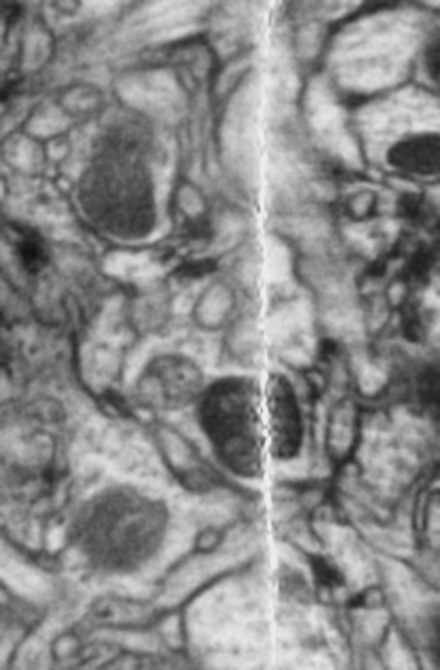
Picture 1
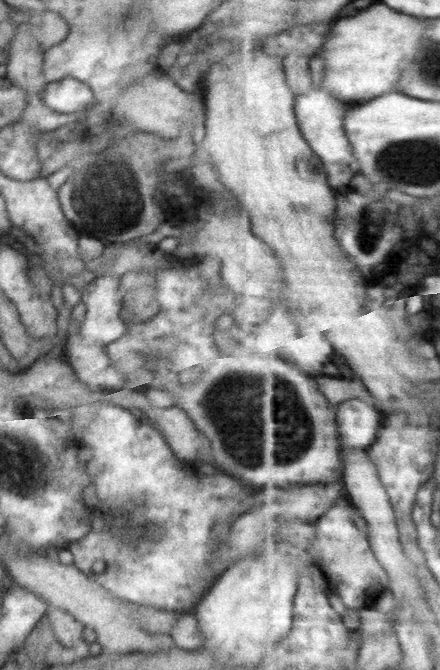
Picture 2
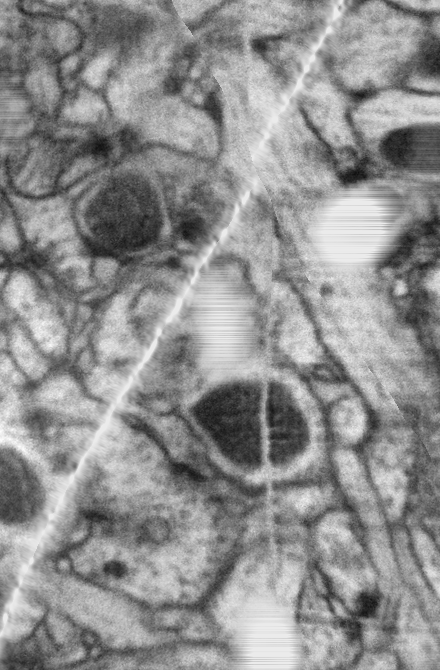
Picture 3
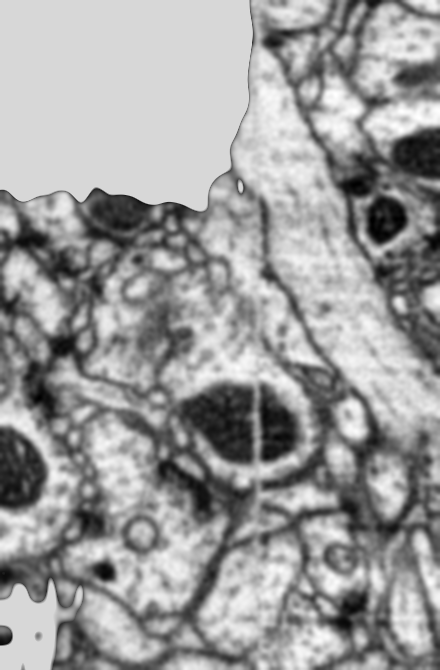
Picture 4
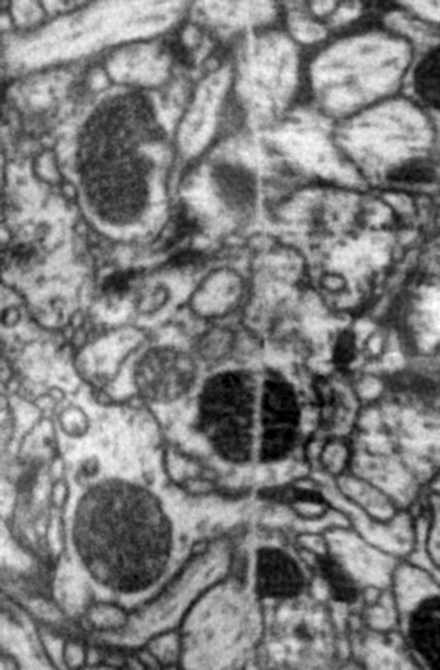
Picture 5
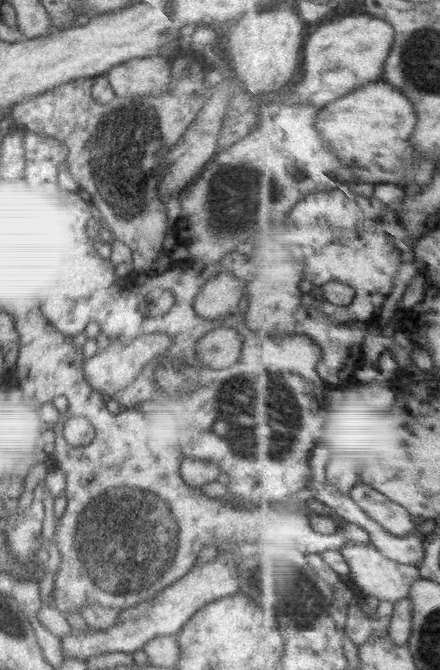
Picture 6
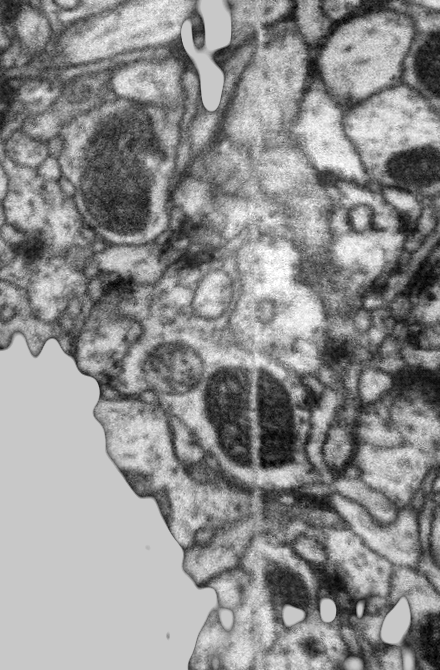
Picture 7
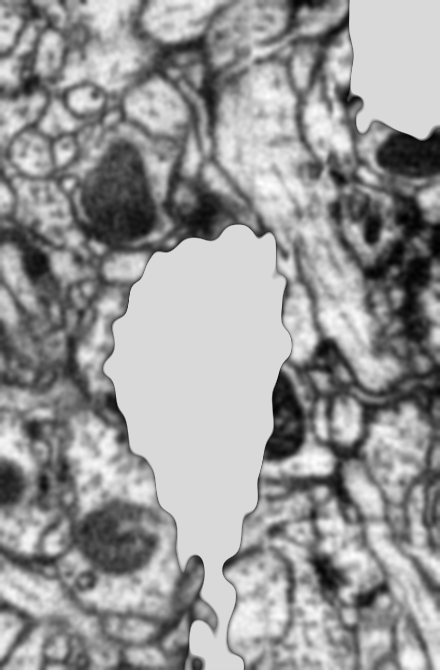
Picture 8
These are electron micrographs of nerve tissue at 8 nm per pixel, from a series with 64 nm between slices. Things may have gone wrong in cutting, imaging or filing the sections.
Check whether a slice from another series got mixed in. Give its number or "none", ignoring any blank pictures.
none

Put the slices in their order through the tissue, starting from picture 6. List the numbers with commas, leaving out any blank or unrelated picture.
6, 5, 7, 1, 8, 2, 3, 4

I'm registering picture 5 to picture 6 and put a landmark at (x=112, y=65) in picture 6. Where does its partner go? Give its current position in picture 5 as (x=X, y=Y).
(x=107, y=48)

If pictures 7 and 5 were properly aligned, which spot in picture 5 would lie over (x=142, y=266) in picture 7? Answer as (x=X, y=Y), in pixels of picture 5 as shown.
(x=142, y=262)

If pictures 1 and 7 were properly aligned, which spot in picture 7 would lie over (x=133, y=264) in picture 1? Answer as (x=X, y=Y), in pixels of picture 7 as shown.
(x=131, y=261)

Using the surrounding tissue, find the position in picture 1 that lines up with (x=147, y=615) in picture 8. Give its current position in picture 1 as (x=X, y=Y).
(x=147, y=601)

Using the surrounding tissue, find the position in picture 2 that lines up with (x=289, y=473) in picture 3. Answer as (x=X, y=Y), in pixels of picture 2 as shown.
(x=293, y=472)

